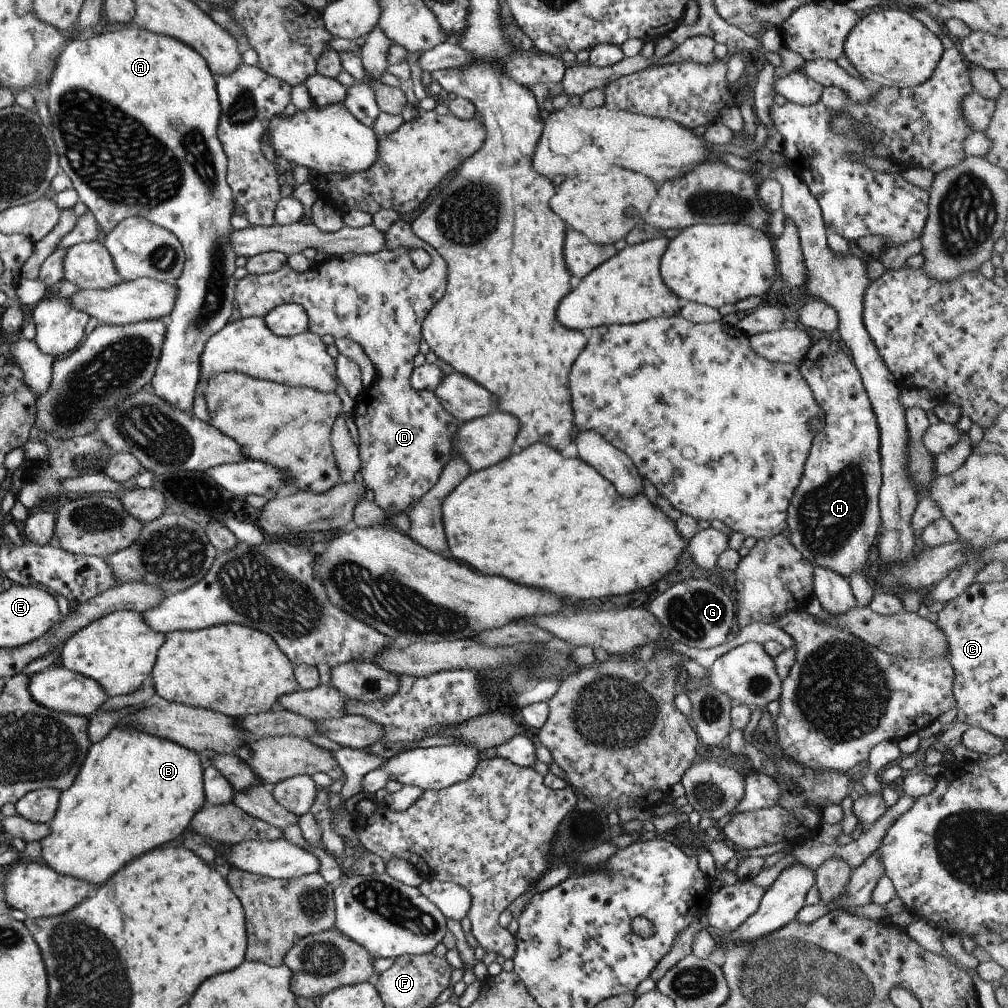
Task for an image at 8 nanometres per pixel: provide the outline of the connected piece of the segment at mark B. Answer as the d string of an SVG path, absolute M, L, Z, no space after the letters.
M118 725L114 727L106 737L96 743L92 743L89 748L86 760L82 763L78 776L75 781L70 785L70 788L61 791L58 808L55 812L54 818L48 823L51 826L51 833L42 839L42 857L41 862L48 865L50 868L57 870L63 875L72 875L73 877L88 881L93 885L102 886L110 876L122 868L126 862L134 860L136 856L154 850L166 842L172 842L174 838L178 838L180 834L188 830L191 820L196 817L196 813L204 806L206 806L202 760L201 754L195 750L179 745L177 742L169 741L164 737L154 736L147 732L135 729L134 727L121 727Z

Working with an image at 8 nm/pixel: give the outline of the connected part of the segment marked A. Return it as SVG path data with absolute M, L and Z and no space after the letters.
M132 23L112 27L111 29L103 29L98 31L96 36L92 36L87 40L73 38L68 41L64 50L57 57L57 63L47 84L49 92L47 107L50 110L50 114L52 114L50 130L53 134L55 149L59 154L60 171L65 172L70 177L79 199L86 204L88 210L95 216L102 232L107 235L115 226L118 226L119 222L128 217L144 217L151 223L174 233L183 246L185 252L183 273L178 280L173 282L178 287L178 296L173 311L166 320L167 329L164 344L161 348L158 366L148 387L161 399L164 399L164 402L168 402L170 406L189 415L193 414L192 403L194 402L195 388L201 376L202 351L206 341L212 338L219 330L222 330L222 327L226 326L229 323L228 320L232 318L237 285L234 271L237 268L235 260L238 254L231 243L231 234L234 229L230 223L230 217L239 209L235 202L233 190L227 181L229 160L217 135L217 128L221 121L221 106L216 85L216 76L209 69L206 59L200 56L196 49L171 36L153 33Z

